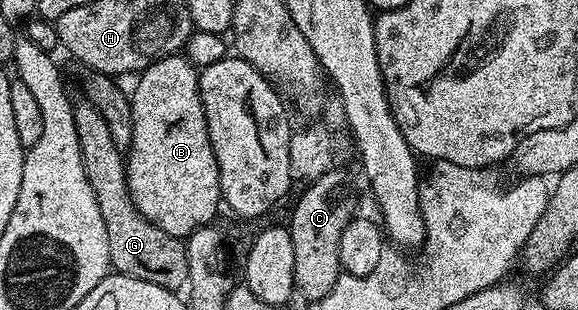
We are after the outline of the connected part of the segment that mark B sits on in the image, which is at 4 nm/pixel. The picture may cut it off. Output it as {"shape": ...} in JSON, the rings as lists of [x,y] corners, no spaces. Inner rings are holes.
{"shape":[[[179,54],[177,56],[169,56],[168,58],[160,58],[155,60],[153,64],[149,64],[148,67],[137,77],[138,85],[135,86],[134,92],[129,93],[130,97],[130,109],[132,110],[132,146],[128,155],[125,157],[126,162],[126,181],[128,182],[128,190],[130,191],[130,197],[134,199],[134,204],[140,210],[140,214],[144,214],[144,218],[148,218],[148,222],[152,222],[156,226],[160,226],[160,230],[164,230],[168,234],[179,238],[185,238],[193,234],[197,228],[207,227],[211,223],[210,220],[218,212],[218,204],[220,208],[220,201],[222,200],[222,191],[220,190],[220,170],[216,166],[216,154],[212,150],[212,142],[208,136],[208,122],[206,121],[206,115],[204,114],[204,106],[202,105],[202,99],[200,98],[200,82],[198,81],[199,69],[194,67],[192,61],[186,59],[185,55]]]}

